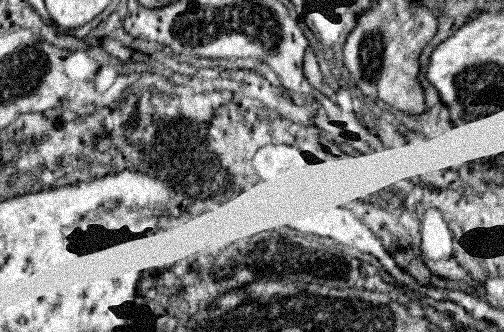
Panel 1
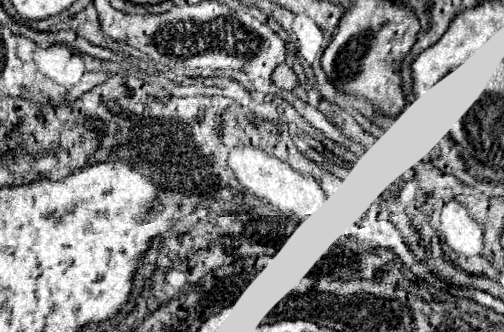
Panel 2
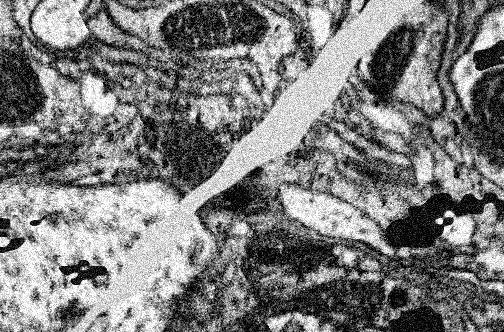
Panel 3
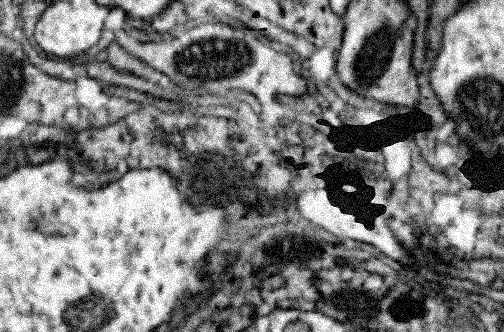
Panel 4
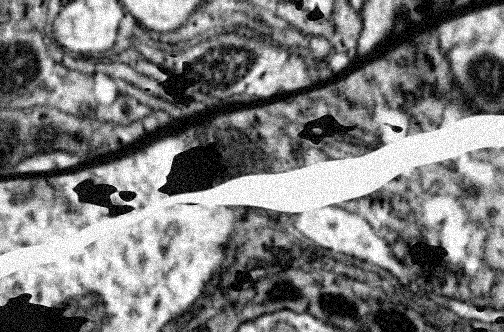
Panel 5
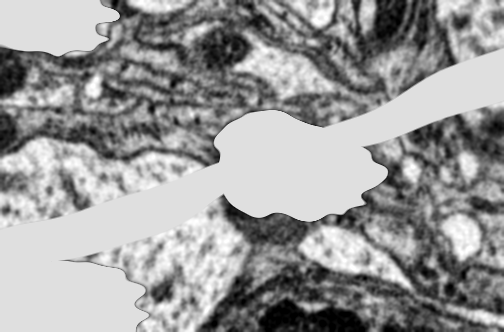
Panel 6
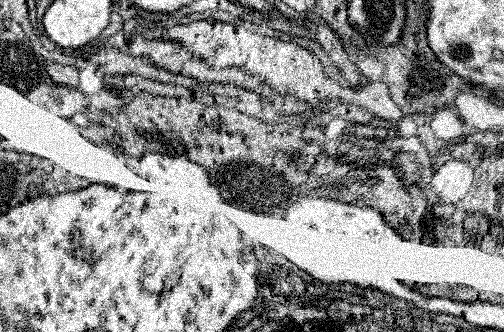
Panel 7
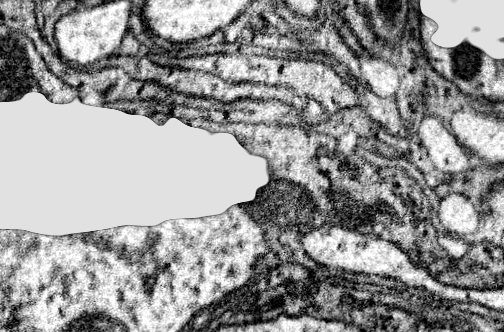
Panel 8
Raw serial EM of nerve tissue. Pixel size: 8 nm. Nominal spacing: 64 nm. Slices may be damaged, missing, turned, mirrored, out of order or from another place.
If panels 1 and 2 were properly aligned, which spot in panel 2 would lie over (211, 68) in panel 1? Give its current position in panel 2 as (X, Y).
(190, 75)

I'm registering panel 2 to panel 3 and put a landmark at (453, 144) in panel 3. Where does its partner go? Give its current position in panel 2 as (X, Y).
(445, 161)

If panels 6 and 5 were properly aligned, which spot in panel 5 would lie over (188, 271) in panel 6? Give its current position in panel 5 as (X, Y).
(184, 230)

